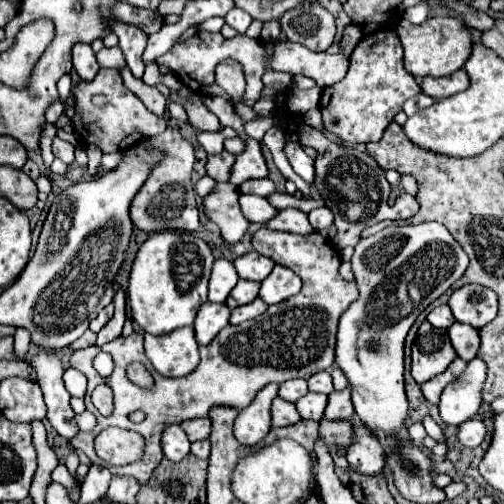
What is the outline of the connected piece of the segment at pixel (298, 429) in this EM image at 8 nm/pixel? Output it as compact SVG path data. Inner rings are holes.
M299 420L297 424L291 424L289 428L281 428L281 438L291 438L291 440L299 442L303 448L307 448L311 452L313 462L317 462L317 456L313 452L313 444L317 440L317 428L319 428L319 422Z

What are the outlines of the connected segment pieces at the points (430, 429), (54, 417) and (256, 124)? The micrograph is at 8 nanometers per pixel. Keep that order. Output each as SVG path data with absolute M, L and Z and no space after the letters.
M429 414L423 418L423 426L425 426L425 430L427 430L429 436L433 436L437 442L443 442L443 432L441 432L441 428L437 426L437 422Z
M39 350L35 356L31 356L29 366L35 370L37 382L43 390L47 404L47 420L61 438L71 440L79 432L79 426L73 418L75 412L69 406L71 396L63 386L63 374L65 374L63 362L53 352Z
M260 117L256 120L245 122L244 132L250 137L261 141L264 134L273 127L274 120L271 117Z

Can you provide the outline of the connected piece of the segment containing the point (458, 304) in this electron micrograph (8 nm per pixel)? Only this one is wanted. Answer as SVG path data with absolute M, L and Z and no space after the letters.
M467 284L451 294L449 308L457 322L481 328L497 316L497 294L481 284Z

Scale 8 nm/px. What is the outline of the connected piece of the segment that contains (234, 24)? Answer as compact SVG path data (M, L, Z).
M241 8L229 10L229 14L225 16L225 20L227 20L227 24L229 24L231 28L235 28L239 34L245 34L245 30L247 30L249 24L251 24L249 14L245 14Z

